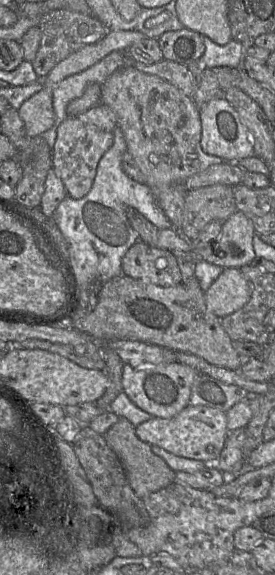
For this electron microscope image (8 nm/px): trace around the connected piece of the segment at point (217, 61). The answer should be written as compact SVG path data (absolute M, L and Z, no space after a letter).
M202 36L205 52L200 59L203 67L242 67L246 44L231 40L224 46L219 46L206 36Z

